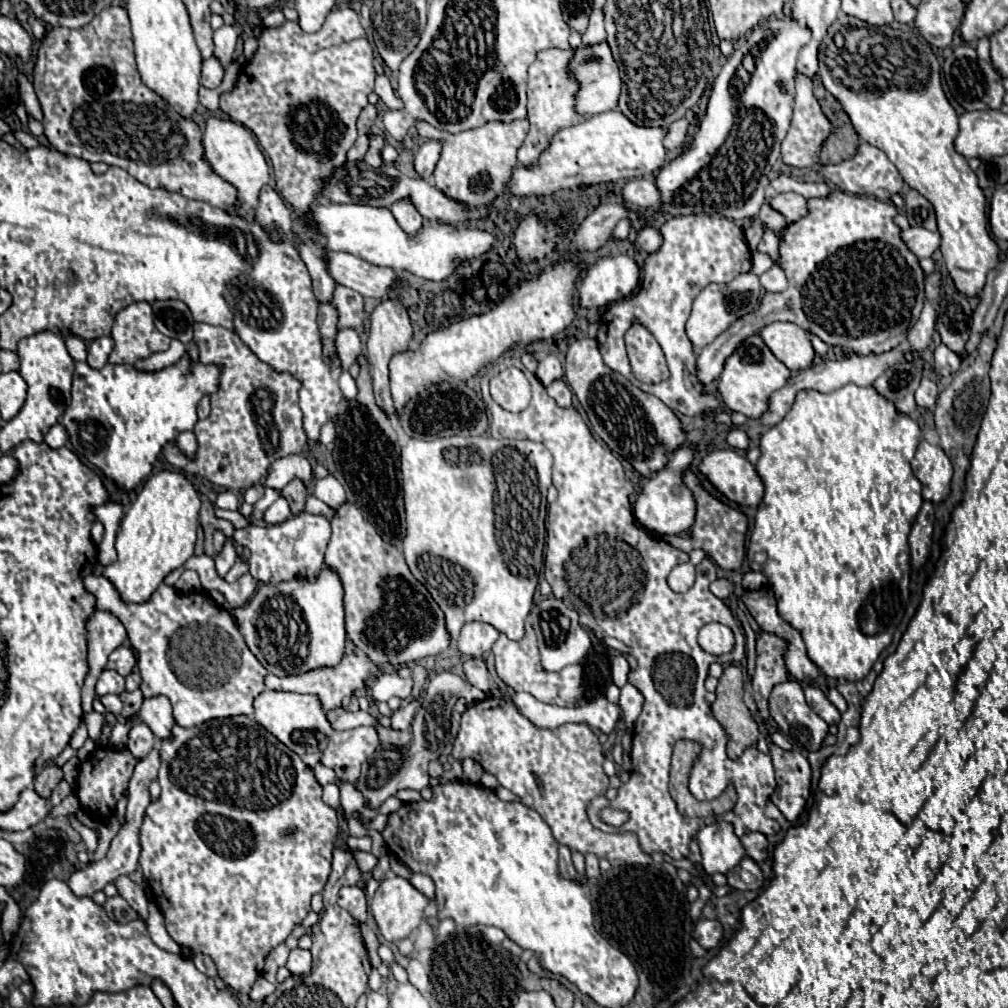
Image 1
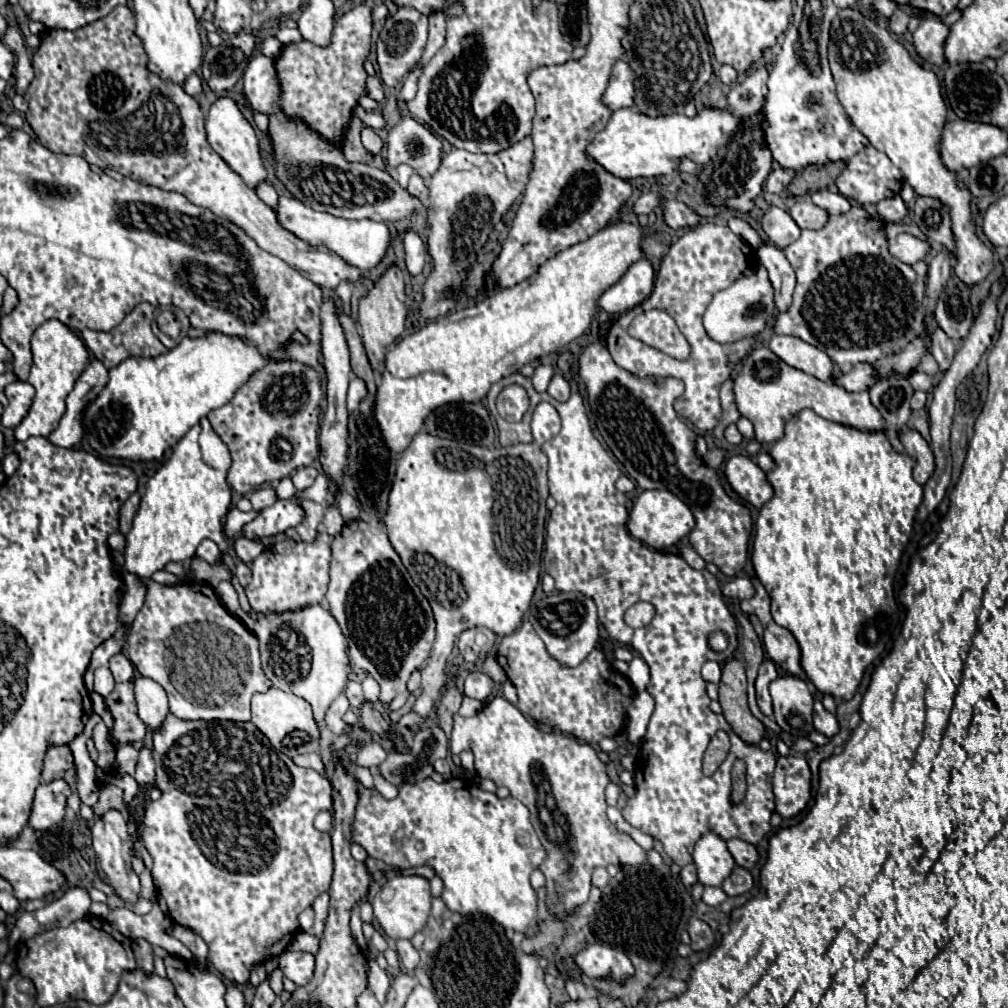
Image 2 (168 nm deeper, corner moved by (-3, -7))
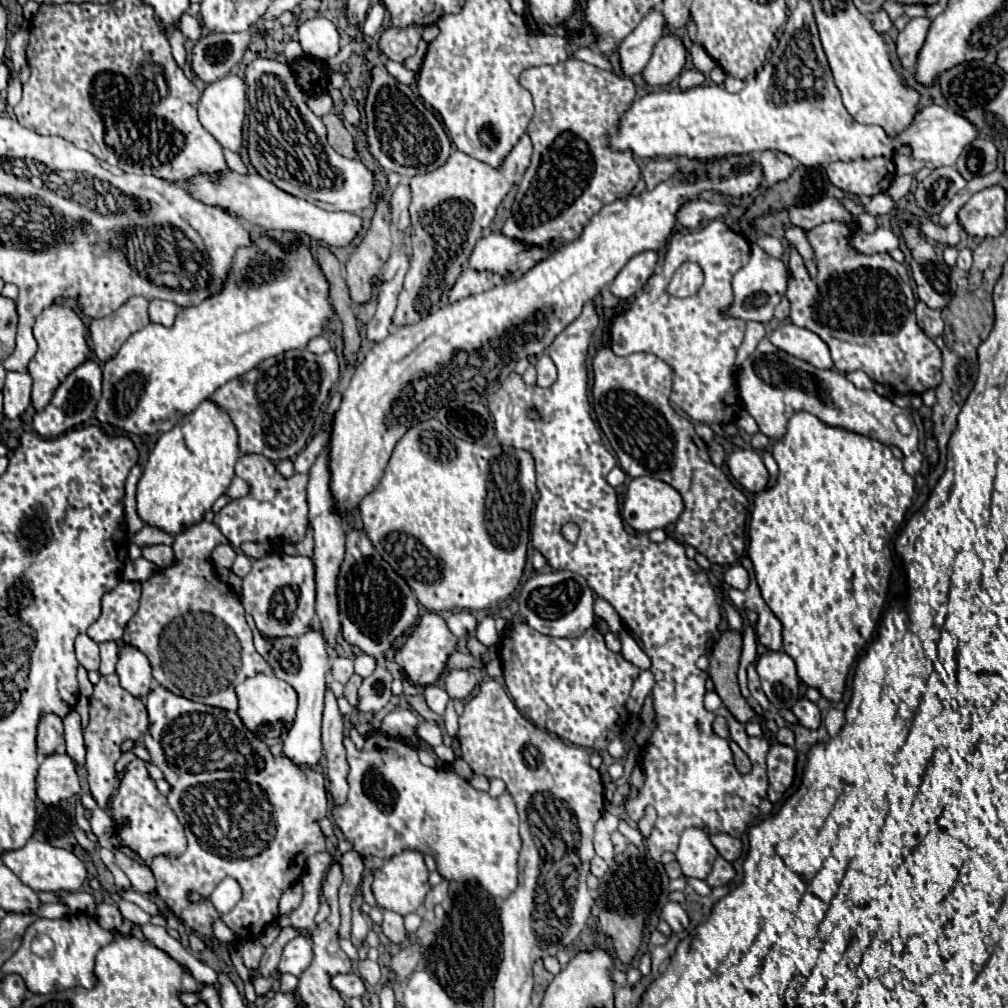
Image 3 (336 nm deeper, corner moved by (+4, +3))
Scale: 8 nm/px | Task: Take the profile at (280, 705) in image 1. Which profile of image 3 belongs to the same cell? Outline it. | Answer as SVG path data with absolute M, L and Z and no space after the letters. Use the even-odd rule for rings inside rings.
M259 673L257 677L251 677L249 681L237 685L237 699L237 713L255 737L261 737L261 741L265 741L269 747L275 745L275 741L283 741L283 735L291 729L297 713L297 693L289 683L277 679L275 675Z

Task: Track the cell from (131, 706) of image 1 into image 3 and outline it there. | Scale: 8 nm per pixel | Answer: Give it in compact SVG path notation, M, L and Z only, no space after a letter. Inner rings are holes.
M117 673L113 675L101 675L99 683L93 691L93 701L89 705L91 721L87 729L83 731L85 737L85 749L87 749L87 779L91 787L91 795L97 801L99 809L107 809L111 803L111 797L117 793L119 777L115 773L115 763L121 757L121 743L125 739L141 739L141 735L147 731L147 709L141 703L141 699L133 697L119 685Z

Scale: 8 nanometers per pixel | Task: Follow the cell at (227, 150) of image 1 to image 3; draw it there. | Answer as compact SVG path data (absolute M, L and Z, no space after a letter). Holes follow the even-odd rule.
M227 75L215 83L209 83L199 99L199 121L201 125L229 151L241 151L241 133L243 133L243 119L245 119L245 83L235 75Z

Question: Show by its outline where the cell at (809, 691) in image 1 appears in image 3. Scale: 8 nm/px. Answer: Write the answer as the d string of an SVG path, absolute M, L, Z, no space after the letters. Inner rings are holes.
M805 697L797 701L797 705L793 707L793 713L797 715L799 723L801 723L803 727L807 727L807 729L817 729L817 727L821 725L819 707L817 707L813 701L805 699Z

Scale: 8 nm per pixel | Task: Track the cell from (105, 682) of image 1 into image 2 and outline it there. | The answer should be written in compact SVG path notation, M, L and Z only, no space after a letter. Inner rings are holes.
M98 667L94 671L94 691L100 693L102 697L108 697L110 691L114 689L114 679L112 679L112 673L108 667Z

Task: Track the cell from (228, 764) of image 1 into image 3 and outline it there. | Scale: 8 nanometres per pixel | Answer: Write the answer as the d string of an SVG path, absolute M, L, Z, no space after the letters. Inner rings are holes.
M161 685L151 689L147 697L147 711L149 731L145 747L153 763L163 771L165 781L171 785L167 805L173 809L187 835L187 849L181 855L159 855L149 861L149 869L153 871L157 883L157 895L175 913L175 917L197 933L215 953L219 953L221 945L225 947L225 943L213 935L213 925L217 919L221 919L239 941L257 939L279 917L279 899L303 877L307 859L325 851L325 835L319 827L319 821L327 817L329 811L325 779L321 771L313 767L295 765L283 755L275 757L233 711L223 711L177 697L167 689L161 689ZM223 877L233 877L243 889L241 901L225 915L221 915L209 901ZM191 893L199 893L205 897L205 901L191 901Z

